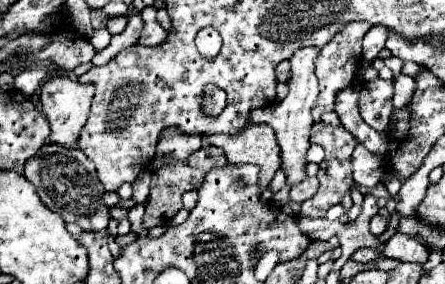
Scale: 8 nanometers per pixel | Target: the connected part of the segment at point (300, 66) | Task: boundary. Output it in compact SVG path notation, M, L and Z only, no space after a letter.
M304 47L300 51L296 51L296 55L290 59L292 63L292 73L290 73L290 93L286 95L286 99L282 99L282 103L275 110L269 111L269 108L254 109L246 121L248 125L256 125L256 123L266 123L274 129L280 151L282 151L282 171L286 173L286 183L288 185L296 185L302 183L306 179L306 151L310 147L310 129L314 125L314 119L310 115L312 103L318 97L318 81L314 75L314 59L318 57L320 49L318 47Z

